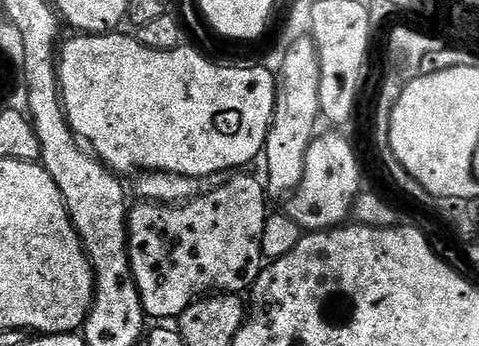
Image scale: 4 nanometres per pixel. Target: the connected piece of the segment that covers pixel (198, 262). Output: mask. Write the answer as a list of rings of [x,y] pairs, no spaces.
[[[247,172],[228,177],[216,190],[182,204],[156,204],[140,201],[127,211],[127,251],[133,280],[141,296],[143,313],[148,319],[175,320],[189,303],[212,292],[239,294],[250,291],[265,265],[261,248],[261,232],[269,213],[268,195],[262,181],[250,178]]]

